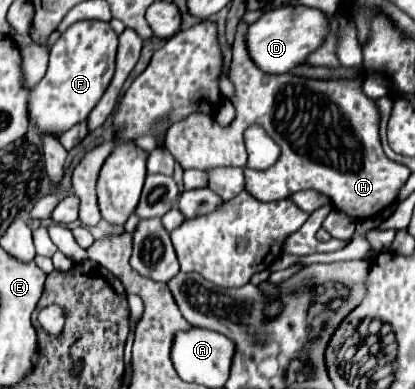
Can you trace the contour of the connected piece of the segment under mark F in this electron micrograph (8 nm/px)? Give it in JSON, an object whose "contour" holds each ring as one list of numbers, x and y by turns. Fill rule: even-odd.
{"contour":[[82,20,60,34,50,48,46,76,30,92,30,118,36,120,40,134,58,136,88,118,114,76,116,48,118,36,108,22]]}

